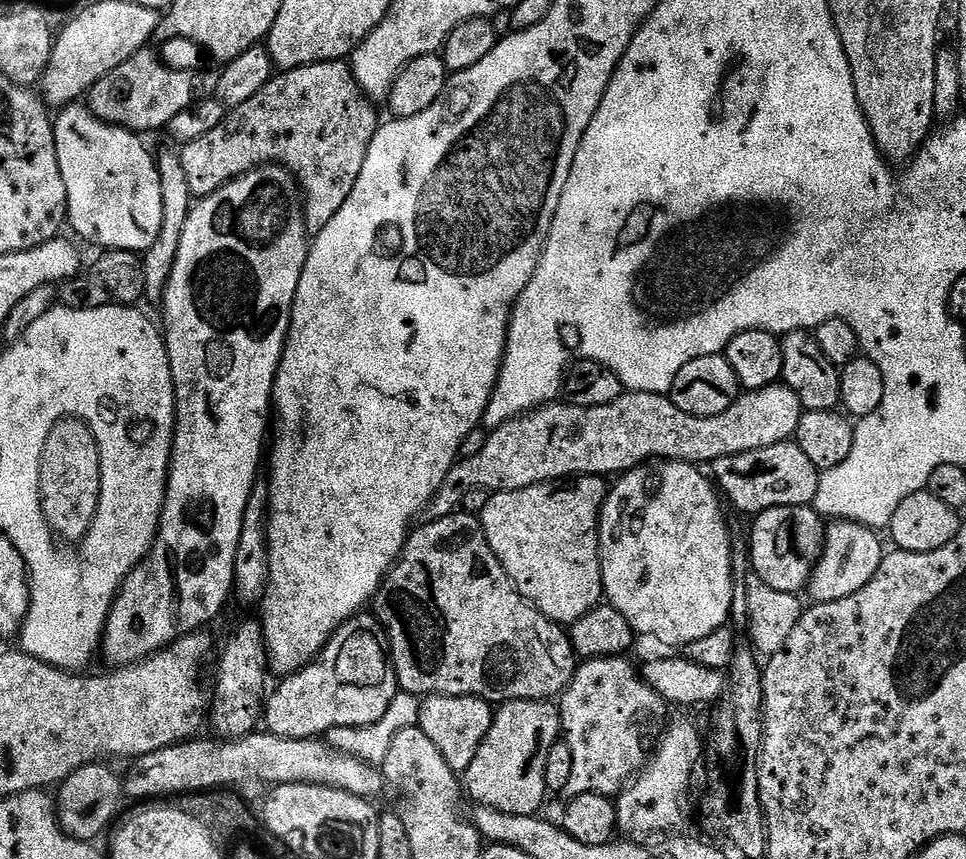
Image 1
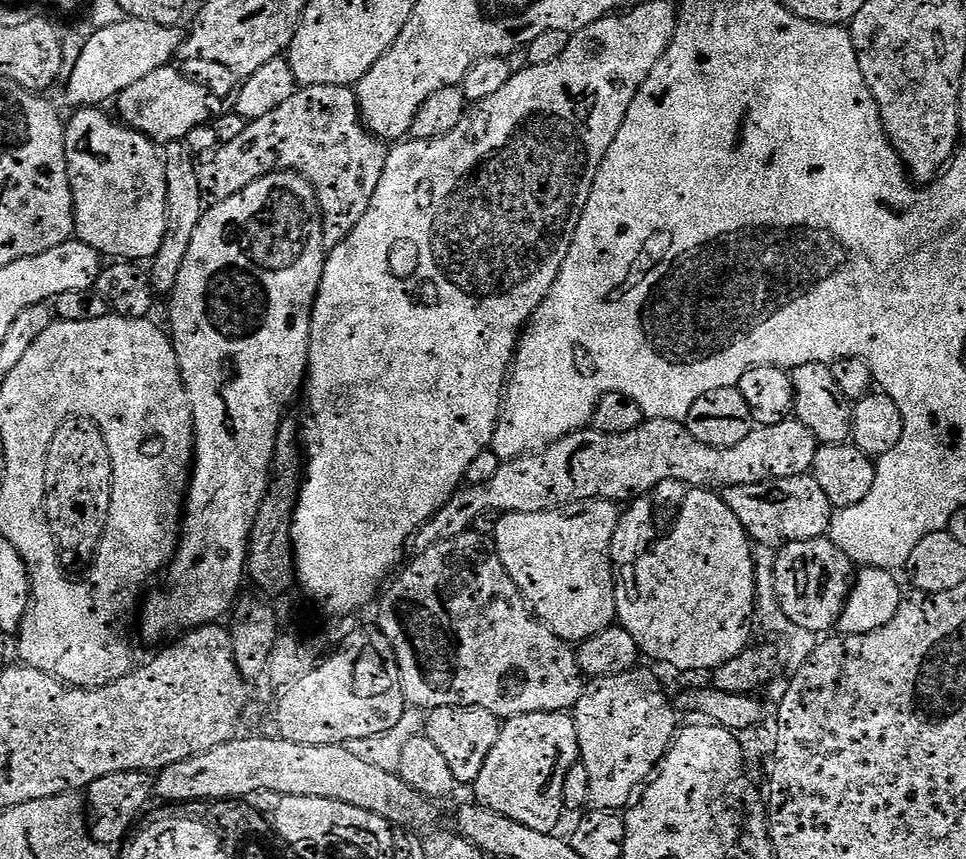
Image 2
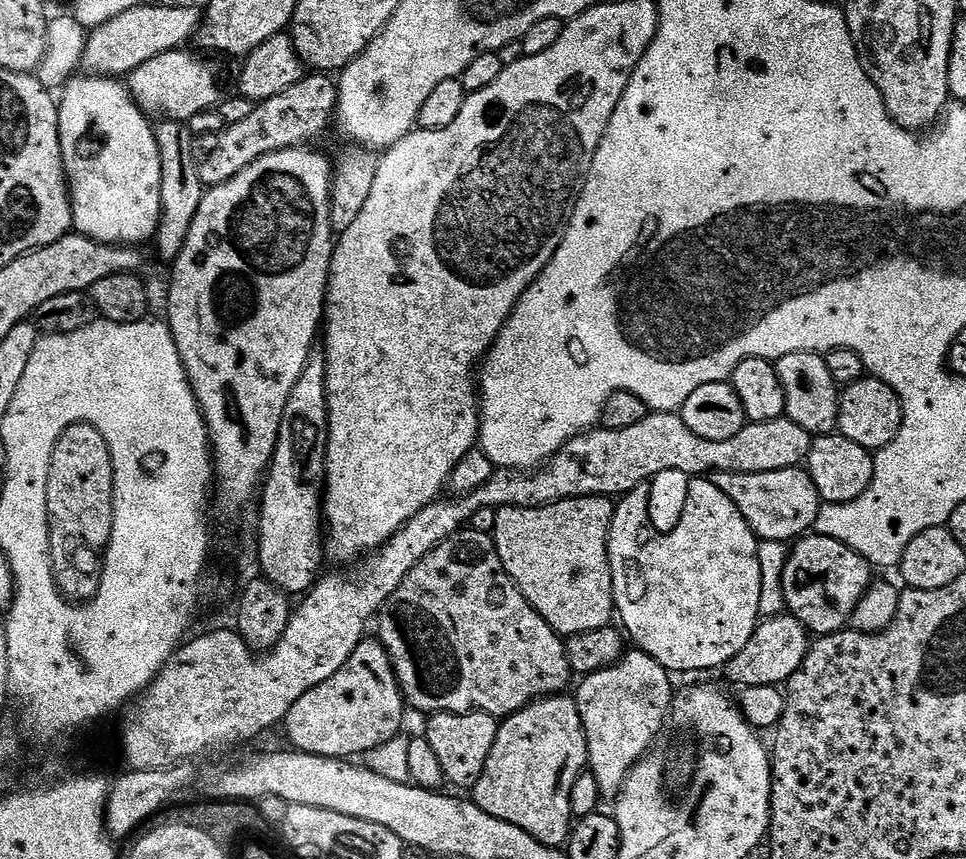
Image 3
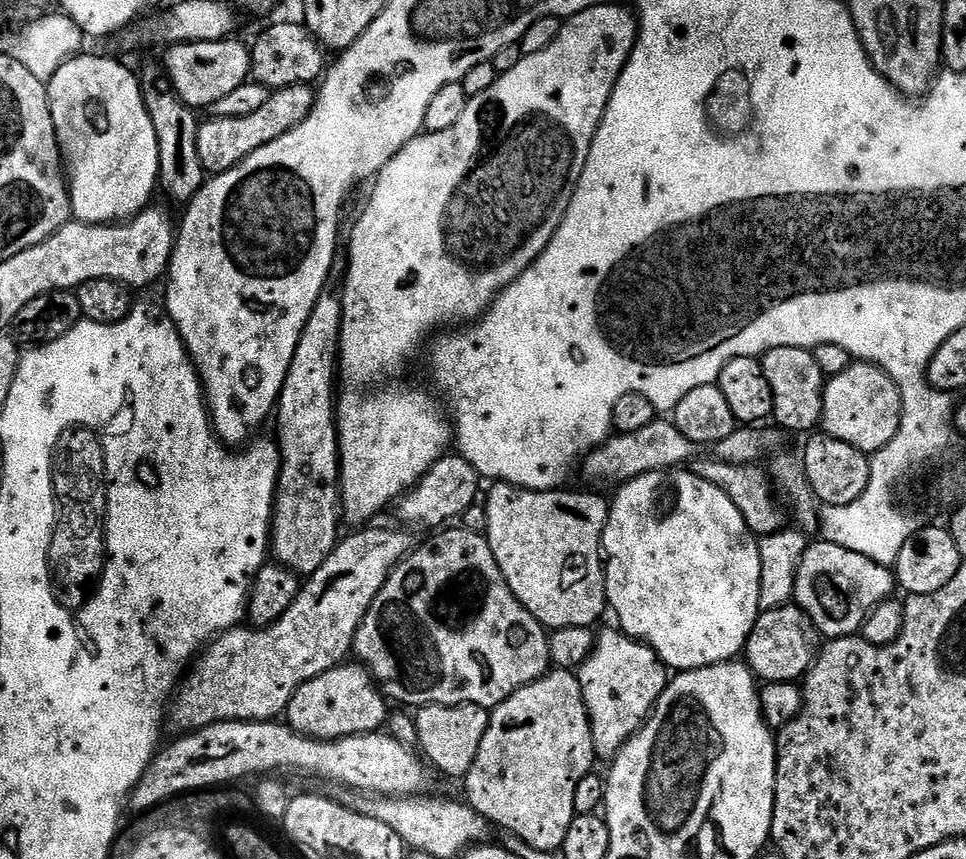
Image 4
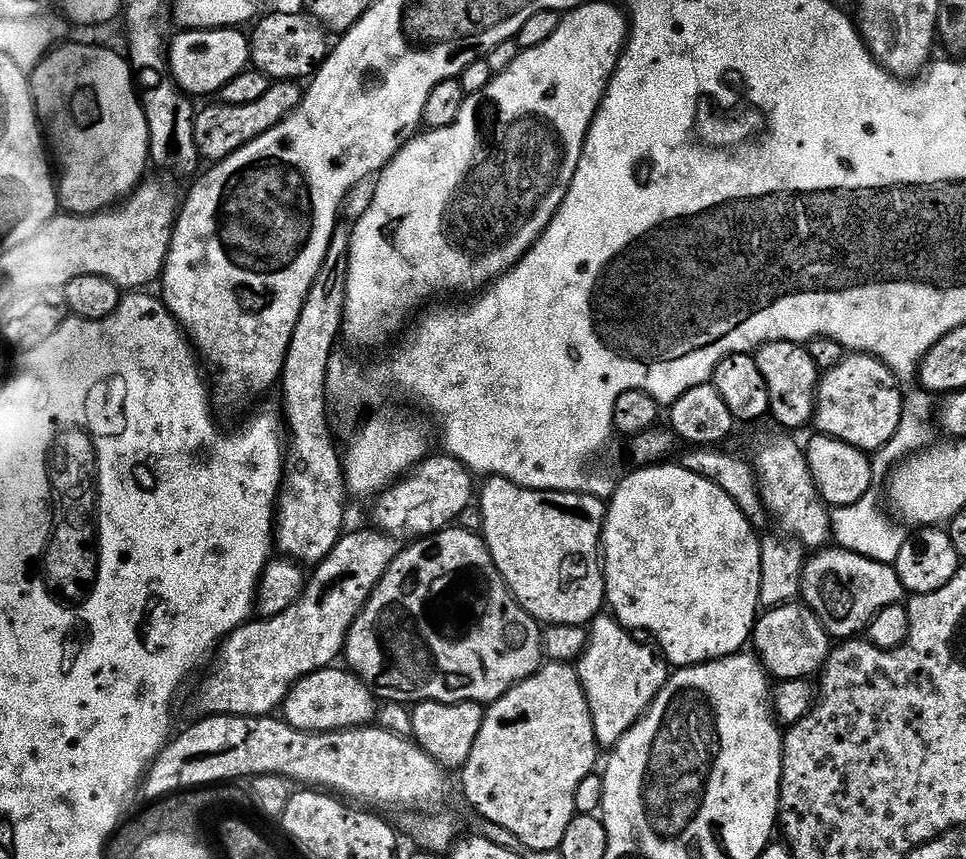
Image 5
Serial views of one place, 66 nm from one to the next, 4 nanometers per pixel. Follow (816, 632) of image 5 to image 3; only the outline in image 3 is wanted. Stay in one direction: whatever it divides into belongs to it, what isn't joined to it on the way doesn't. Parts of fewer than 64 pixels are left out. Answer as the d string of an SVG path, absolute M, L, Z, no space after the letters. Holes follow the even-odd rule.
M781 614L770 619L761 619L750 642L746 642L740 653L730 663L724 665L722 672L723 675L733 676L736 679L737 689L740 690L754 686L784 686L802 666L809 647L810 633L797 616ZM747 668L753 668L756 672L747 676L744 673Z

